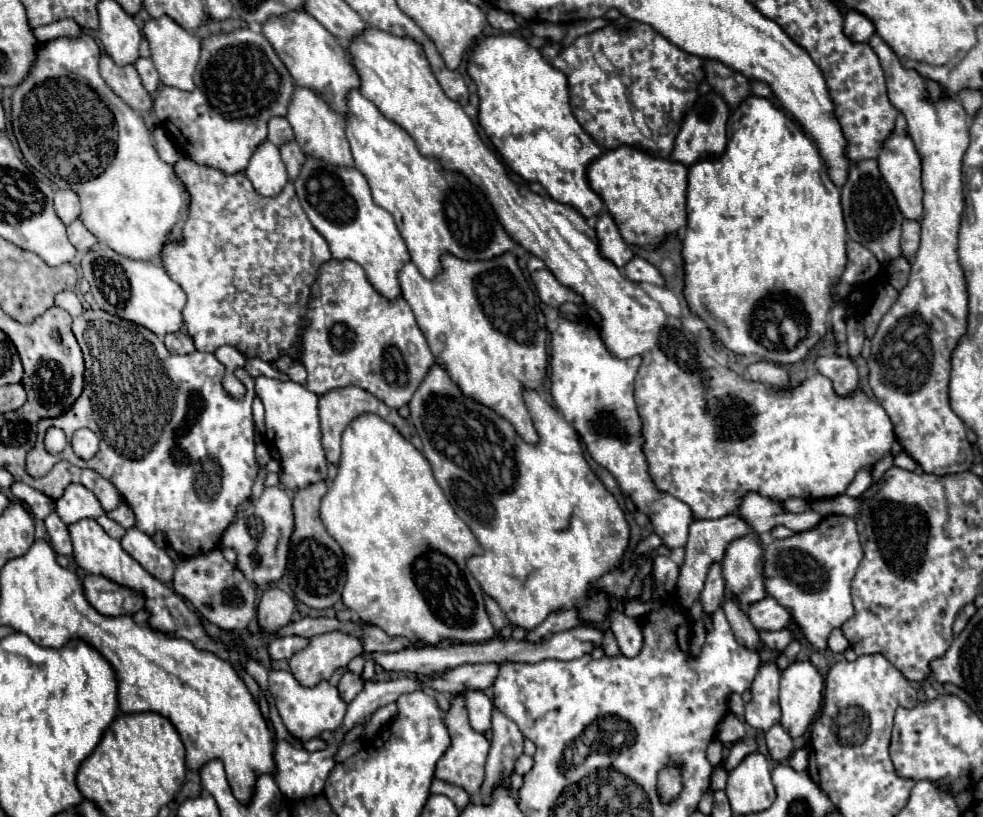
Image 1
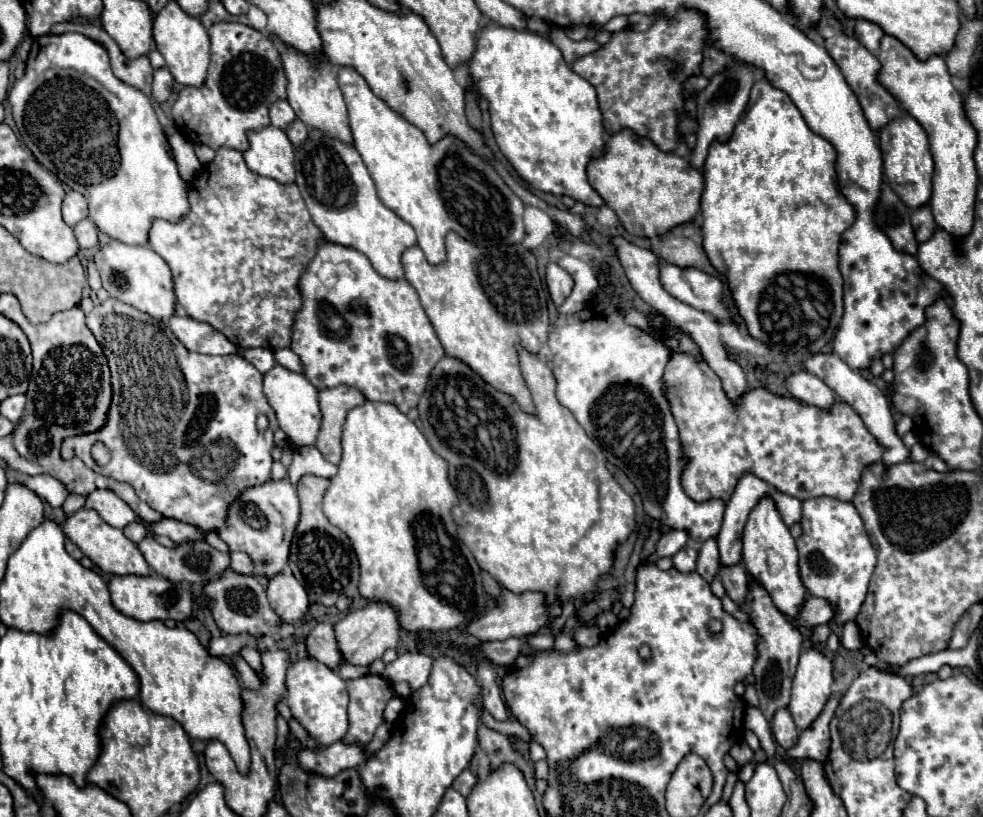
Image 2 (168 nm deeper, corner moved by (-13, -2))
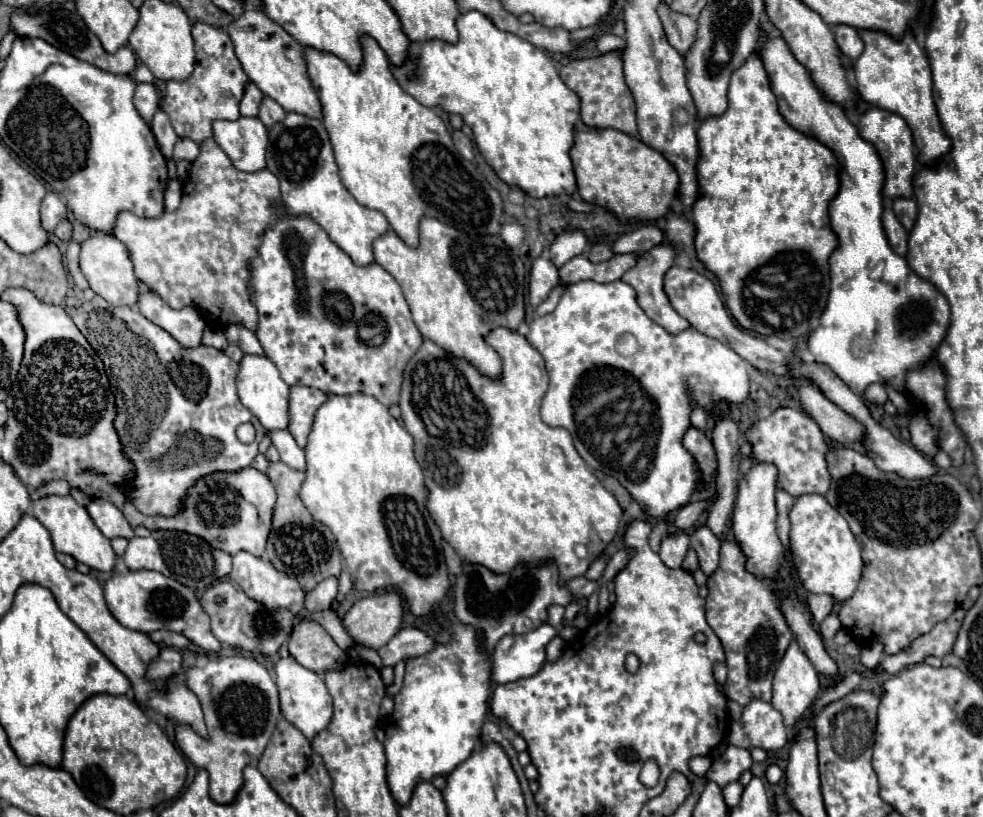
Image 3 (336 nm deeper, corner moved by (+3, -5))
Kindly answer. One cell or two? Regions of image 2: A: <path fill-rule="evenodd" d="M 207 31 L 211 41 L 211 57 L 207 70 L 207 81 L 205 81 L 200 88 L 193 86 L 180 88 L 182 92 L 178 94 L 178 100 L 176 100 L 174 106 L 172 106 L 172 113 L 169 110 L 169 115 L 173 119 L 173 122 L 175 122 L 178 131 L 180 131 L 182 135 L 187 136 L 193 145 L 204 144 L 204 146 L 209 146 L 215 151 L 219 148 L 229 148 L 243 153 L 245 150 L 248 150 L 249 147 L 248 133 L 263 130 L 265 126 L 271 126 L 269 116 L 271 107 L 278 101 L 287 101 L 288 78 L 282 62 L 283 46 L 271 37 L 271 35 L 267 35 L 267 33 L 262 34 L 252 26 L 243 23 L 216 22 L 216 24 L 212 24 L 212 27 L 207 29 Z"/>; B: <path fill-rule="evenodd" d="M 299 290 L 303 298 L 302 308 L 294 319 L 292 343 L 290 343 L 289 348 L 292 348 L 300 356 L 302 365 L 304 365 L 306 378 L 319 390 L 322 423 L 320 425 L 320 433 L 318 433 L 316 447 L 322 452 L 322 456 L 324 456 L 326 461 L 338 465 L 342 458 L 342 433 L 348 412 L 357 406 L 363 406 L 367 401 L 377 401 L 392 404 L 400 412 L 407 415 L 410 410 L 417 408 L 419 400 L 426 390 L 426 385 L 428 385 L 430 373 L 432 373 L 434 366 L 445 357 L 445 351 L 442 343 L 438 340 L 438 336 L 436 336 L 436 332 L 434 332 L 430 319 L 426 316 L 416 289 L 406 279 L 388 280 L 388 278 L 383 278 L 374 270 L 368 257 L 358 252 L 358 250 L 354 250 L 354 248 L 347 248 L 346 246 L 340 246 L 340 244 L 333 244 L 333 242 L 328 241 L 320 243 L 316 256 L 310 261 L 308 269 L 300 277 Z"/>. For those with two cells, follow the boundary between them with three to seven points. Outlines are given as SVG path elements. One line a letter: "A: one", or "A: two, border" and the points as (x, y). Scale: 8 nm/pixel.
A: one
B: two, border (319, 391), (328, 387), (345, 384), (355, 387), (367, 400)

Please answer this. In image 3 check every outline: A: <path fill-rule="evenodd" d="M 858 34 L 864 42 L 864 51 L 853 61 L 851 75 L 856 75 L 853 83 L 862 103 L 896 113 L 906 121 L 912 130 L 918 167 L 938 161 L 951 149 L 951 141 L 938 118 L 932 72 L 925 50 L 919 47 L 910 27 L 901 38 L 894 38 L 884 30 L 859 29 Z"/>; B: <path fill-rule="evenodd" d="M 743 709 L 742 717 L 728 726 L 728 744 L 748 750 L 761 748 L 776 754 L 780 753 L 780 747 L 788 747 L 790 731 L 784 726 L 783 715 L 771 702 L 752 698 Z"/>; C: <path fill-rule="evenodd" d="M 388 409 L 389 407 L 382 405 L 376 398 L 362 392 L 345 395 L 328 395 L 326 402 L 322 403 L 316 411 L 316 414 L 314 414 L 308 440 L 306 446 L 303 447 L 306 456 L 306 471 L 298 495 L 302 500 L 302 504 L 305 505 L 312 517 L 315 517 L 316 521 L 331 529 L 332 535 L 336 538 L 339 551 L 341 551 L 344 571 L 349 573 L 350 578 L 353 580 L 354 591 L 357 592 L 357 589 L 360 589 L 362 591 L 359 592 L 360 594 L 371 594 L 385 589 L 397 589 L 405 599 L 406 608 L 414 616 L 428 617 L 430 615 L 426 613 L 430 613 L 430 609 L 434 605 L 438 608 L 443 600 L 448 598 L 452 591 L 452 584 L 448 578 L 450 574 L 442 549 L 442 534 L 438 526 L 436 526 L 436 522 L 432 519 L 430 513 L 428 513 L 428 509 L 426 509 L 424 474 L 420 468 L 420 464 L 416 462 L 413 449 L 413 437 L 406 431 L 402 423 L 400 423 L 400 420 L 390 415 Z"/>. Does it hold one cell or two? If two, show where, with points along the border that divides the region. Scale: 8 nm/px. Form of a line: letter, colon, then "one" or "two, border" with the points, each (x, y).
A: one
B: one
C: one

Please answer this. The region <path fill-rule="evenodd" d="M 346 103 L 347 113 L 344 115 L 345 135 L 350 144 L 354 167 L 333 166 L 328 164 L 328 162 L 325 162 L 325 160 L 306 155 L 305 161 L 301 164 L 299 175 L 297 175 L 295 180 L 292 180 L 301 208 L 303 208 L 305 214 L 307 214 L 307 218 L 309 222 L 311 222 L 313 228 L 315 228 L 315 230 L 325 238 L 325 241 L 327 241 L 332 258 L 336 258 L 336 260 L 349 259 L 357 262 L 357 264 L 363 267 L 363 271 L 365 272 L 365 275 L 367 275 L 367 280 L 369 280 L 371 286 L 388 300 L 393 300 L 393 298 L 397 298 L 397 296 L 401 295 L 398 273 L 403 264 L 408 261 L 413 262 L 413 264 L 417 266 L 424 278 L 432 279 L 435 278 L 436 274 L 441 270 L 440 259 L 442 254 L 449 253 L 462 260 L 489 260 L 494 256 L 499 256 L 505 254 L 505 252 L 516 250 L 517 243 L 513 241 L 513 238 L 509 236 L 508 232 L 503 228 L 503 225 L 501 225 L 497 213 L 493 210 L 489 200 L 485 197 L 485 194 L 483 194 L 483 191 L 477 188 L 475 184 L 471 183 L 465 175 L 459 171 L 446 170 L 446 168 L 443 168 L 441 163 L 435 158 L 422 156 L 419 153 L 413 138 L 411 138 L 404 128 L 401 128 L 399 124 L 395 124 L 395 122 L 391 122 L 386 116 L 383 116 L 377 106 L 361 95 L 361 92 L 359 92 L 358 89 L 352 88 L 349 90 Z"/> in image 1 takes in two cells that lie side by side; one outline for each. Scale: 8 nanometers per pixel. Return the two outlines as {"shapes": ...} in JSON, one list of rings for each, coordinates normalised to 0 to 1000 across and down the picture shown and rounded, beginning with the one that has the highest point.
{"shapes":[[[[364,109],[355,110],[352,126],[351,165],[360,206],[373,219],[381,250],[402,268],[417,321],[431,340],[443,340],[448,333],[450,311],[457,310],[470,318],[497,318],[525,306],[526,297],[510,275],[491,234],[473,214],[454,208],[443,193],[429,191],[411,157],[390,142]]],[[[311,190],[297,225],[314,272],[333,295],[337,315],[359,318],[367,324],[377,350],[395,367],[408,361],[405,334],[410,323],[417,319],[416,307],[400,264],[379,246],[369,213],[363,206],[339,203]]]]}

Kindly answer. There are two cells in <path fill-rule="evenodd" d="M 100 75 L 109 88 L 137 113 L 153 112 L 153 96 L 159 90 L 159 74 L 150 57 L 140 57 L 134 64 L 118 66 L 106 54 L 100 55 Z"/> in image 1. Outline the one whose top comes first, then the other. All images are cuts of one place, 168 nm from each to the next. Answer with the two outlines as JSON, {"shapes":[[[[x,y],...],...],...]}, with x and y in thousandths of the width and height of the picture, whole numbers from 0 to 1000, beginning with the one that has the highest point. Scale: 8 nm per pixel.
{"shapes":[[[[105,64],[102,67],[101,83],[102,92],[111,108],[130,130],[145,141],[150,141],[150,135],[152,138],[156,137],[156,118],[148,110],[136,78],[120,81]]],[[[142,70],[136,77],[139,89],[143,95],[144,103],[153,116],[158,118],[162,110],[162,91],[158,83],[158,77],[153,70]]]]}

